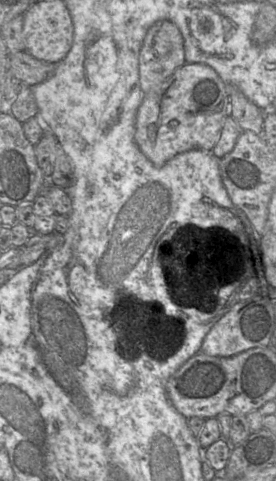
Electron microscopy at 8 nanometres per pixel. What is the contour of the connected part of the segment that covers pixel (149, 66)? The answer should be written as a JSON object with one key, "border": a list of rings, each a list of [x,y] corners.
{"border":[[[159,20],[148,30],[139,52],[139,81],[144,94],[154,91],[184,65],[183,37],[169,20]]]}

